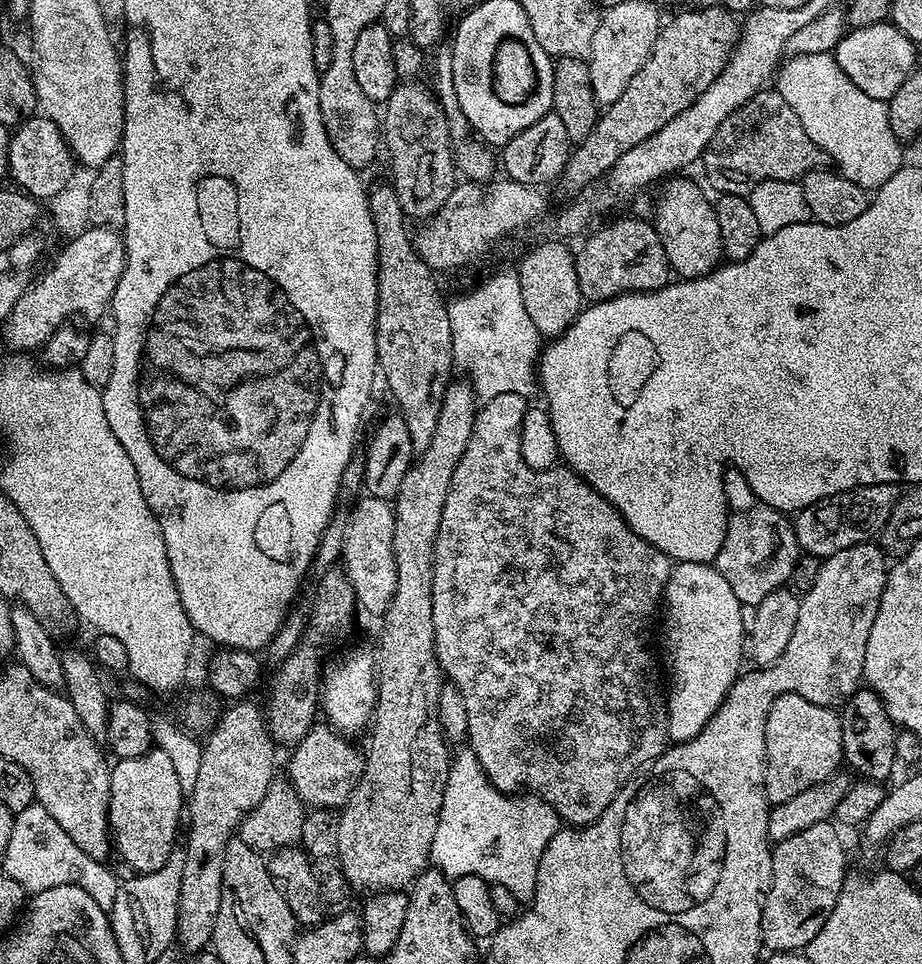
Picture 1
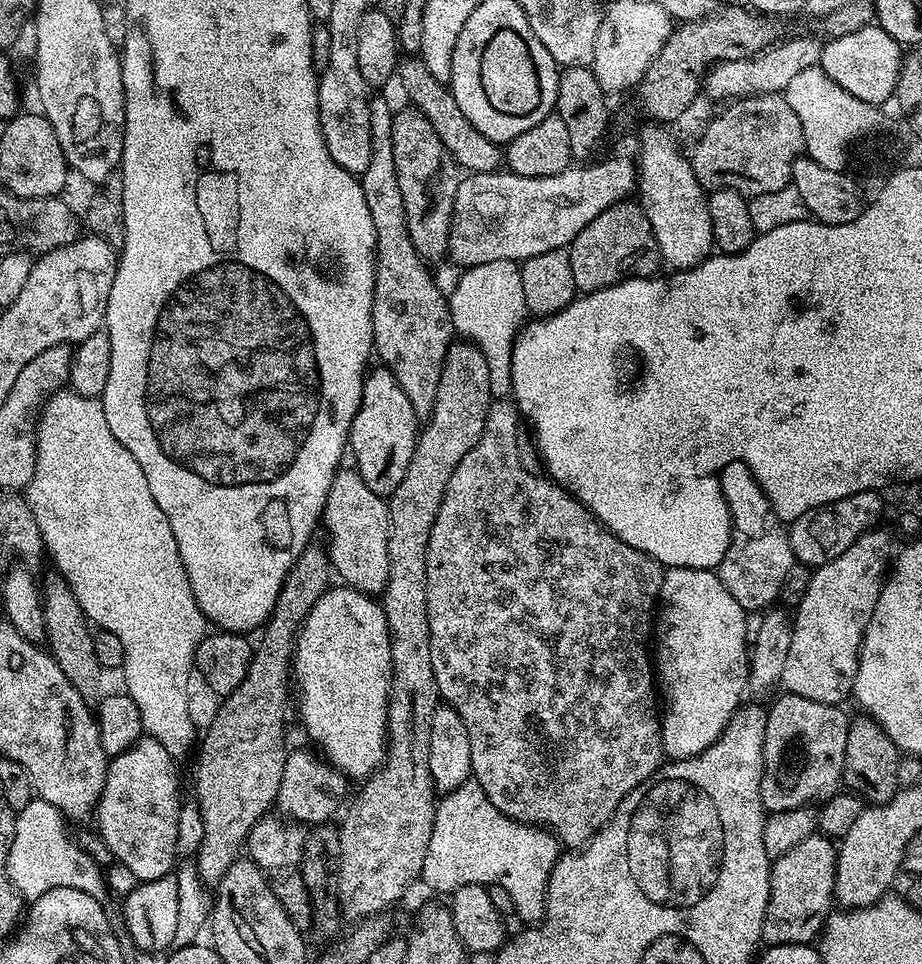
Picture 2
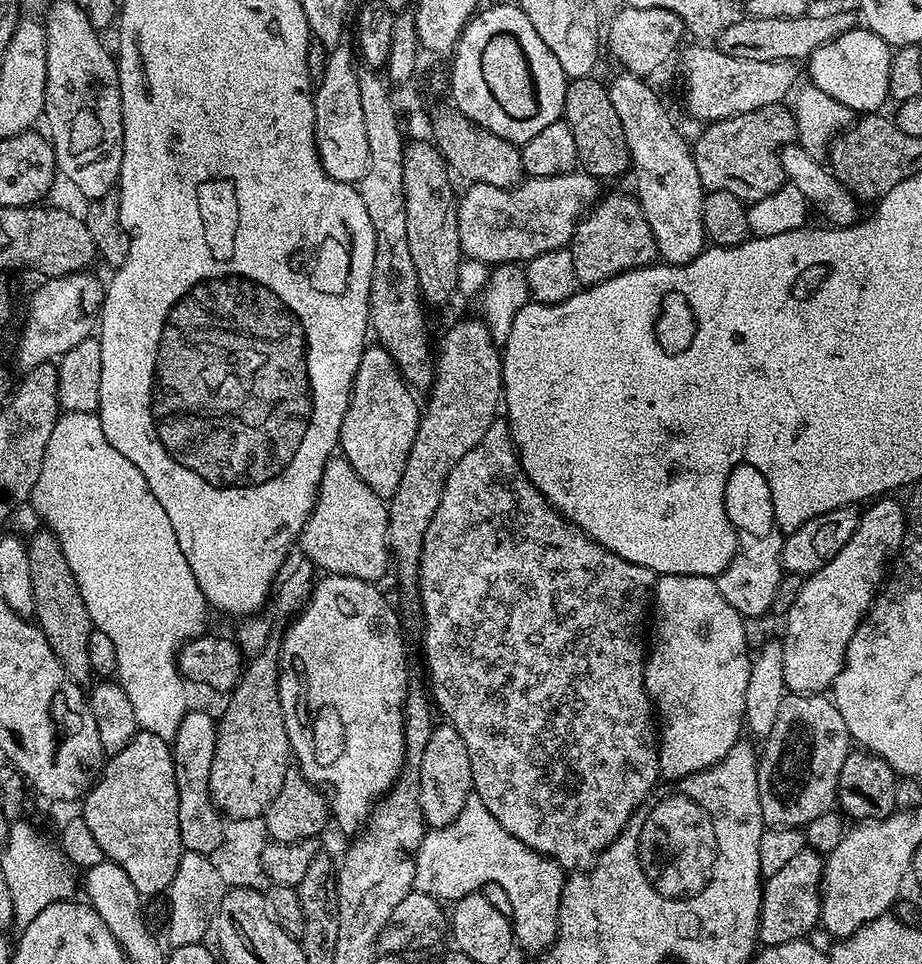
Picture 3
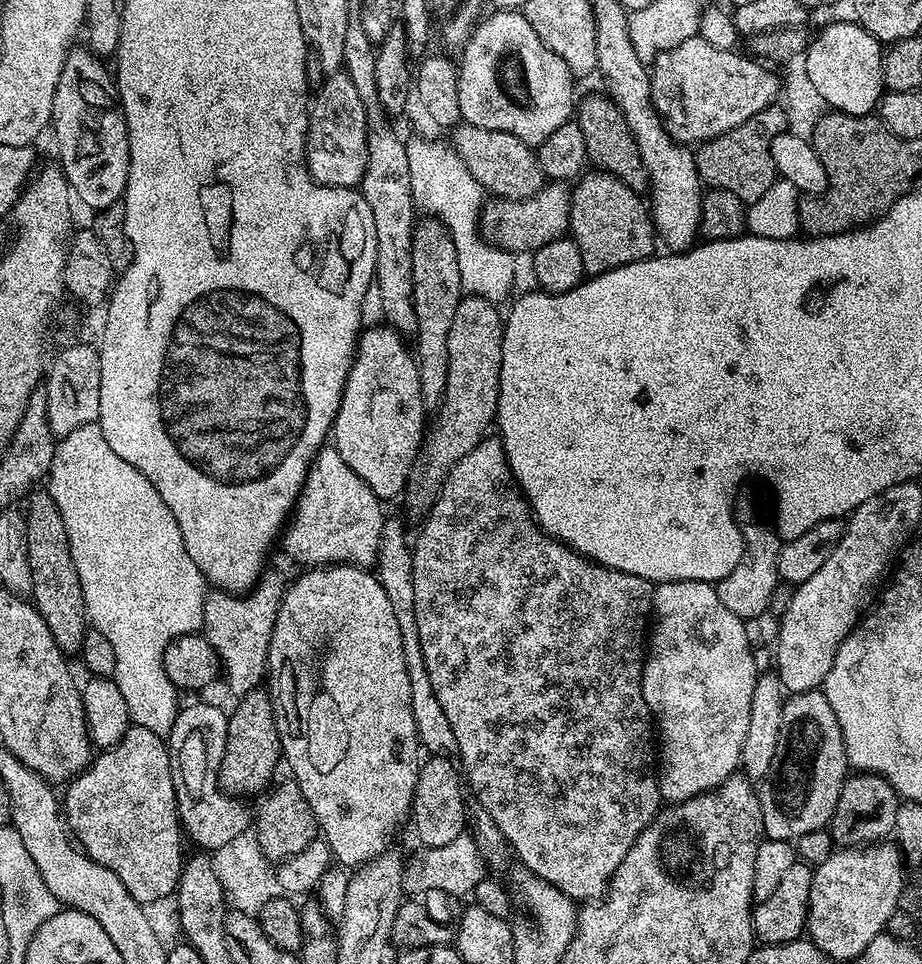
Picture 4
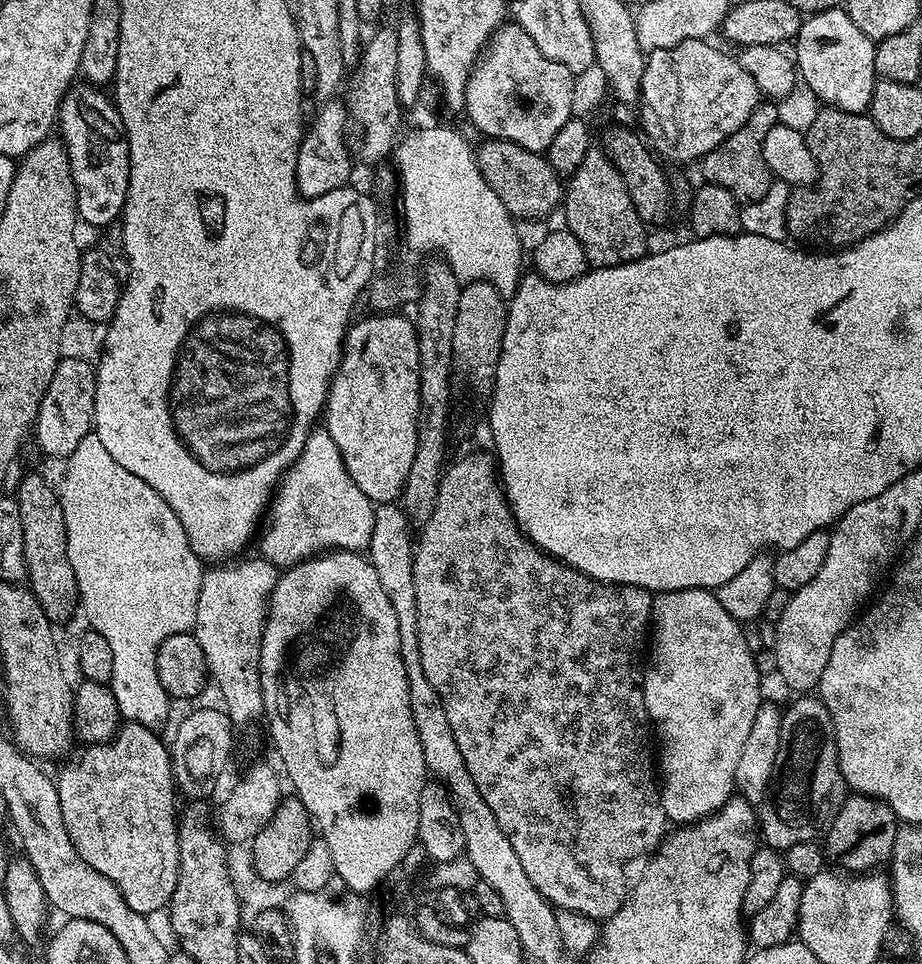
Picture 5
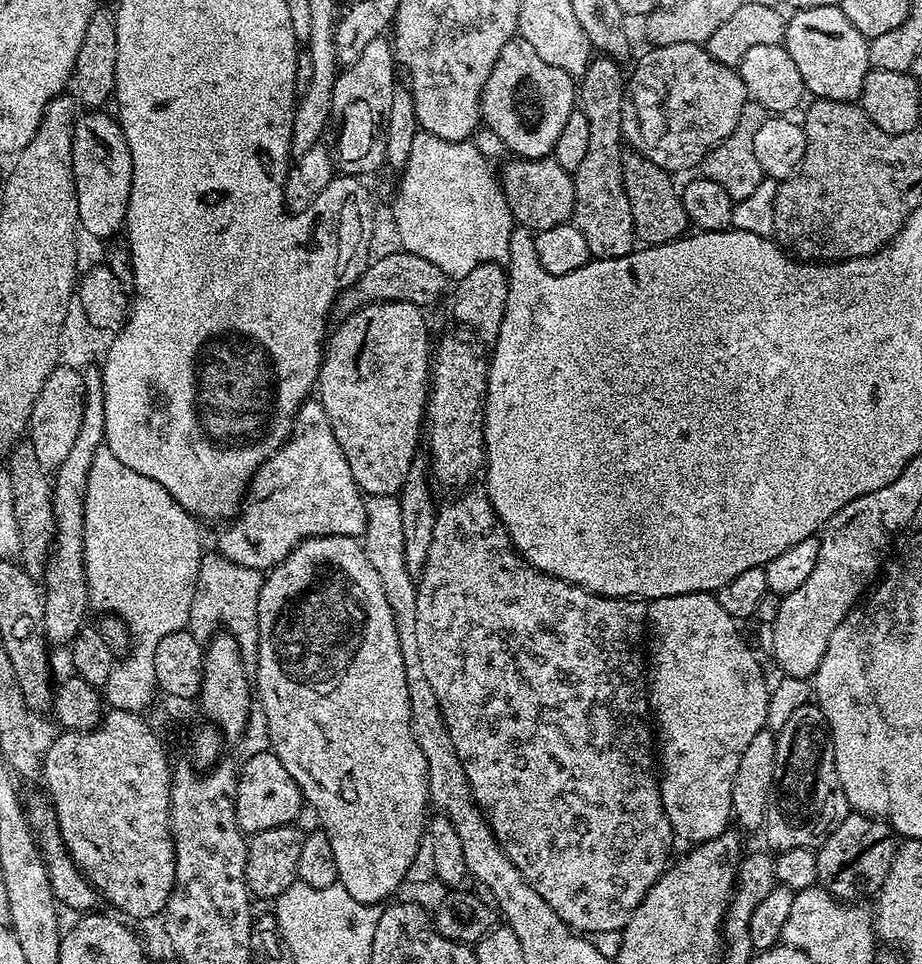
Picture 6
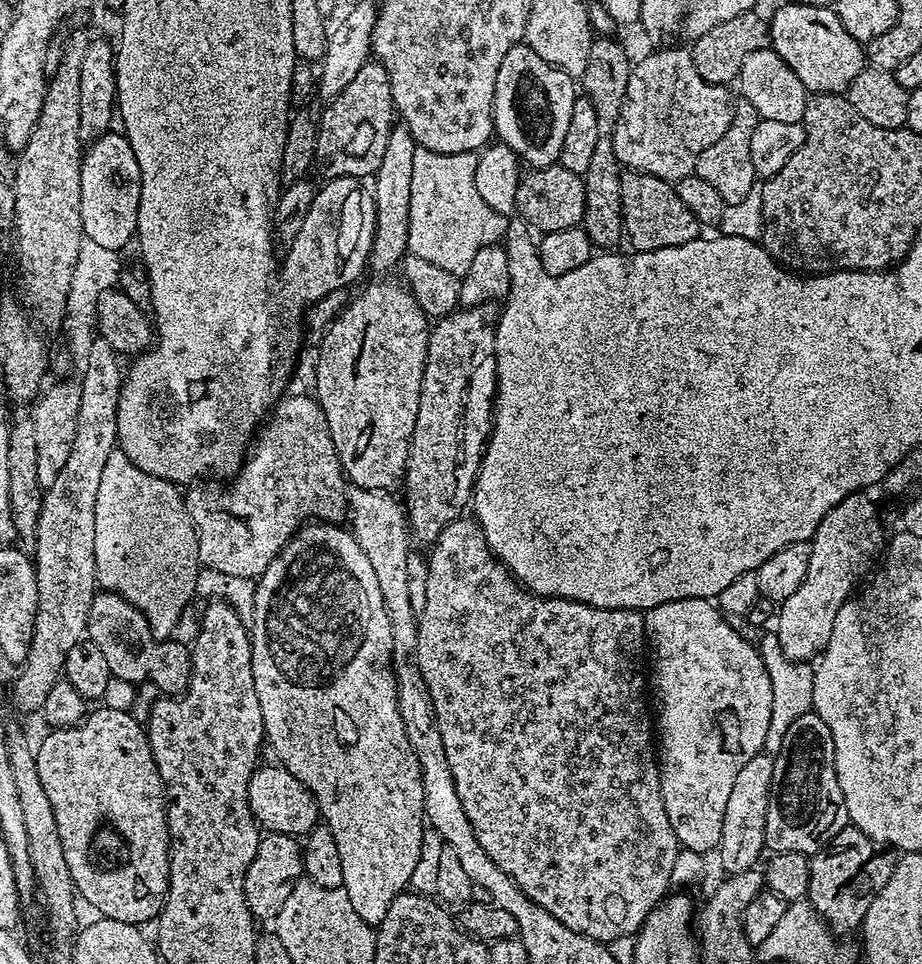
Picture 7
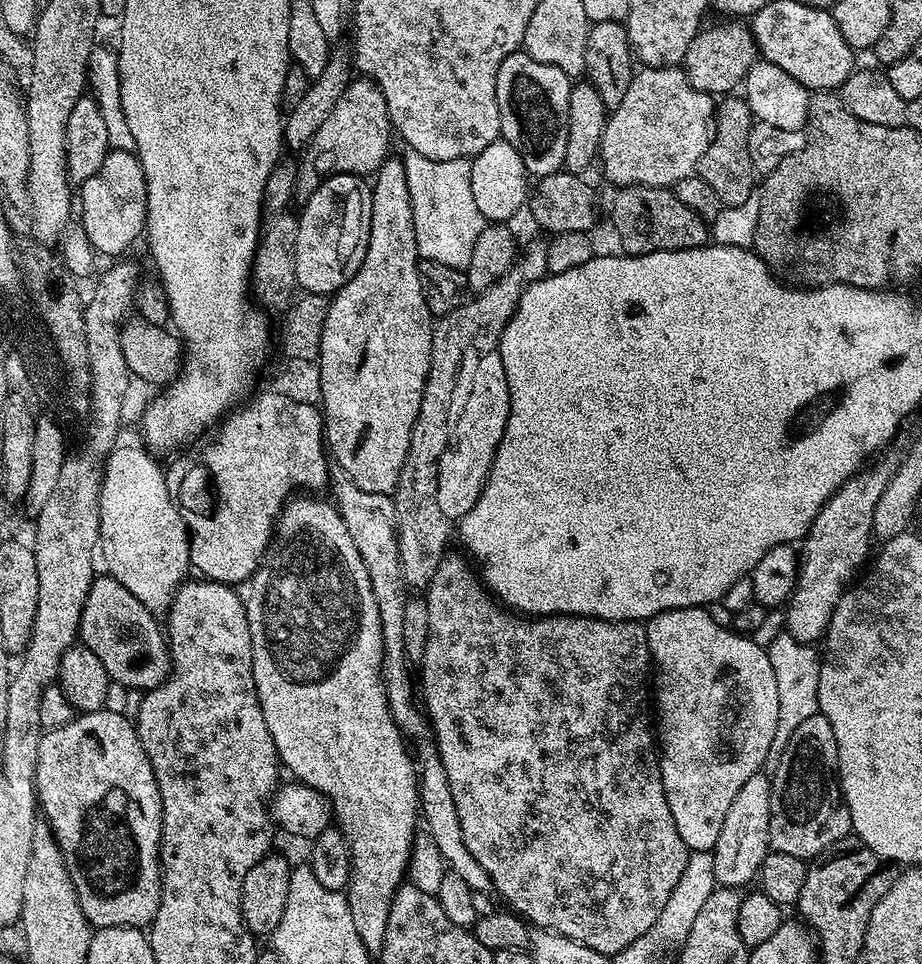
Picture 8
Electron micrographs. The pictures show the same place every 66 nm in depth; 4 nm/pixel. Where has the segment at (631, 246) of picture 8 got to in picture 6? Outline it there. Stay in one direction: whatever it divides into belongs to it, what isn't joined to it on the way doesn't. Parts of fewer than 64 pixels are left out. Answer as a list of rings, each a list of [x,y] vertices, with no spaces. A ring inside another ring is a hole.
[[[633,150],[622,156],[622,182],[626,198],[630,198],[630,214],[634,218],[634,230],[641,245],[668,244],[679,240],[689,231],[688,215],[682,206],[681,189],[676,188],[673,173],[648,161]]]

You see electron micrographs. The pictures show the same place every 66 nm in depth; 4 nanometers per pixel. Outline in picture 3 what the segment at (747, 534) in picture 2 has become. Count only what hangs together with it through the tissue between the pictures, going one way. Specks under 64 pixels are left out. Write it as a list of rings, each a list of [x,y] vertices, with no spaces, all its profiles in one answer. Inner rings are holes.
[[[736,464],[726,478],[724,505],[732,529],[736,531],[736,553],[726,570],[715,577],[718,594],[722,594],[742,617],[767,617],[772,610],[774,593],[778,591],[778,582],[785,575],[784,563],[780,561],[785,533],[774,518],[774,498],[762,470],[749,464]]]

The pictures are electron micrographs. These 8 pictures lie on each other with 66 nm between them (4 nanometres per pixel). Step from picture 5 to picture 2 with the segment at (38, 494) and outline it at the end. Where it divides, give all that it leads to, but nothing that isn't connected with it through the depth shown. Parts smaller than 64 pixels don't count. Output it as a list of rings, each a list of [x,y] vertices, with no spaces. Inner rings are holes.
[[[49,570],[44,576],[44,584],[39,585],[40,599],[44,601],[44,635],[47,651],[58,662],[58,670],[70,678],[70,686],[74,686],[82,694],[89,694],[96,688],[102,669],[98,658],[94,658],[94,642],[90,631],[90,621],[85,616],[82,606],[68,589],[68,584],[60,577],[60,573]]]

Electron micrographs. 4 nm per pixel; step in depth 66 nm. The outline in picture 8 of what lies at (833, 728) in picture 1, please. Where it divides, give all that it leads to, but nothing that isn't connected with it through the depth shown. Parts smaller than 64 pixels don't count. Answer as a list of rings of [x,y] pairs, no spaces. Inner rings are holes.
[[[817,714],[806,718],[806,722],[790,734],[782,758],[775,761],[776,773],[773,771],[770,776],[772,797],[768,843],[771,851],[794,854],[808,862],[852,832],[850,810],[840,790],[837,758],[834,730],[824,716]]]

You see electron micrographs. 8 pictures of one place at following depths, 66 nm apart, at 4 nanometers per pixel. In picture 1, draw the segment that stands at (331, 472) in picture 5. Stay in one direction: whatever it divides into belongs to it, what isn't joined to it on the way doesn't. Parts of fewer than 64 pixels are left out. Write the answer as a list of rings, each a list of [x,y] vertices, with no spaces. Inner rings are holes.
[[[365,495],[357,499],[350,518],[350,530],[346,530],[346,546],[342,557],[344,573],[348,575],[350,586],[354,586],[356,603],[376,618],[383,617],[384,611],[390,606],[390,598],[394,598],[394,586],[398,582],[398,574],[394,566],[394,522],[396,513],[393,505],[376,496]]]

